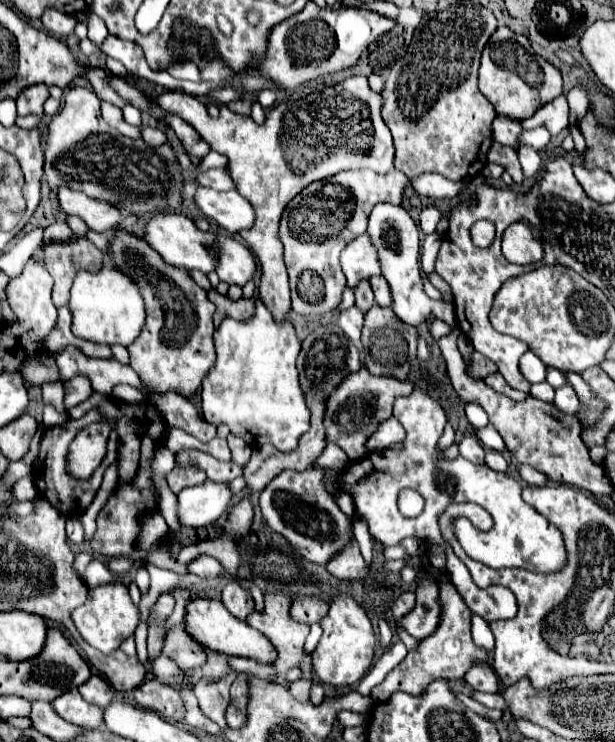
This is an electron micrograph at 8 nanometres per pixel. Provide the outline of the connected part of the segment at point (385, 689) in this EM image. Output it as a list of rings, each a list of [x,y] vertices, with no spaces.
[[[439,581],[439,605],[441,605],[441,615],[439,615],[437,629],[429,637],[419,641],[417,649],[409,651],[407,657],[393,671],[387,673],[385,681],[375,687],[375,691],[371,693],[371,699],[375,703],[387,701],[395,691],[405,691],[409,695],[419,697],[425,693],[425,689],[431,681],[441,679],[441,677],[443,679],[461,679],[473,659],[487,661],[487,655],[481,649],[477,649],[471,641],[471,621],[469,621],[471,613],[451,583]]]

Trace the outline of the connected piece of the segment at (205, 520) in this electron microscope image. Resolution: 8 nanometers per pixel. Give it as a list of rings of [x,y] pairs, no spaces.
[[[205,481],[197,487],[187,487],[177,495],[179,525],[199,529],[215,523],[231,503],[231,491],[227,483]]]

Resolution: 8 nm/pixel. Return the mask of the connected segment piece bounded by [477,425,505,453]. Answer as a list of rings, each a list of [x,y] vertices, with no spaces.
[[[489,425],[487,429],[481,429],[477,431],[477,437],[481,439],[481,443],[487,447],[487,449],[493,449],[493,451],[505,451],[505,443],[503,439],[499,437],[499,433],[493,429],[493,425]]]

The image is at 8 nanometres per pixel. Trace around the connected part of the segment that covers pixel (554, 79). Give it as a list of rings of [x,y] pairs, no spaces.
[[[499,25],[481,55],[479,89],[499,115],[529,119],[539,107],[563,95],[563,81],[561,73],[531,49],[525,35],[517,35],[509,27]]]

